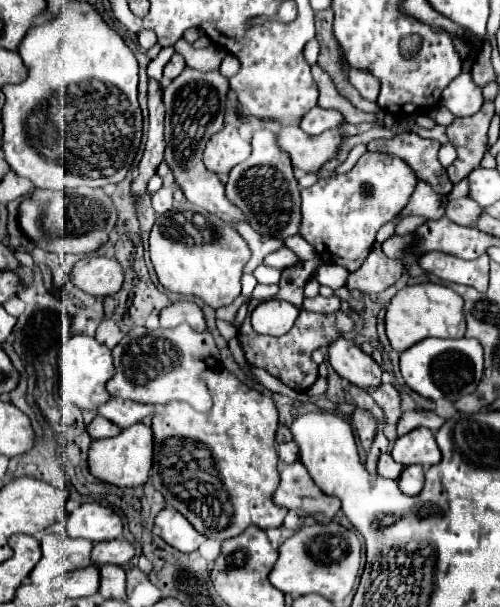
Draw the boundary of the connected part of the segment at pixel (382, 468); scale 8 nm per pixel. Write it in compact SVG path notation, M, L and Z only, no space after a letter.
M386 452L378 460L378 474L386 476L386 478L398 478L402 474L402 466L398 462L394 462L392 456Z

